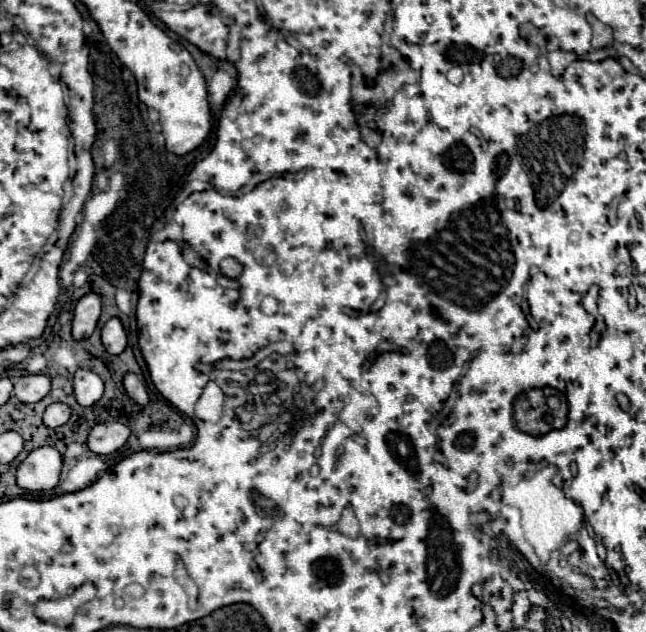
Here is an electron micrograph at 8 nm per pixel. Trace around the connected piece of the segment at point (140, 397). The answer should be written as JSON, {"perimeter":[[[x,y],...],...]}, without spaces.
{"perimeter":[[[126,373],[124,375],[124,389],[126,393],[140,405],[146,405],[148,403],[148,393],[146,393],[146,387],[144,383],[134,375],[134,373]]]}

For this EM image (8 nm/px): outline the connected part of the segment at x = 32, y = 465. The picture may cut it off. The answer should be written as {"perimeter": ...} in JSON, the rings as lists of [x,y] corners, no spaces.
{"perimeter":[[[54,447],[34,449],[18,467],[16,483],[28,491],[54,489],[60,481],[62,455]]]}

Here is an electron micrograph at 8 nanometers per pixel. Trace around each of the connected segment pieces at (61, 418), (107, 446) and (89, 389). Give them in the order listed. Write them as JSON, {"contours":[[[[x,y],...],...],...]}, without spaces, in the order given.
{"contours":[[[[52,403],[44,411],[44,425],[46,427],[60,427],[70,419],[70,407],[66,403]]],[[[122,423],[96,425],[88,435],[88,447],[98,455],[108,455],[120,449],[130,437],[130,429]]],[[[78,369],[74,373],[74,397],[82,407],[92,407],[104,393],[104,381],[86,369]]]]}

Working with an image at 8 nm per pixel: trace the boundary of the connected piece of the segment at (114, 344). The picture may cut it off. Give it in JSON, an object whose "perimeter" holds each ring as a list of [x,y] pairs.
{"perimeter":[[[112,317],[102,327],[102,343],[108,353],[120,355],[126,349],[126,331],[118,317]]]}

